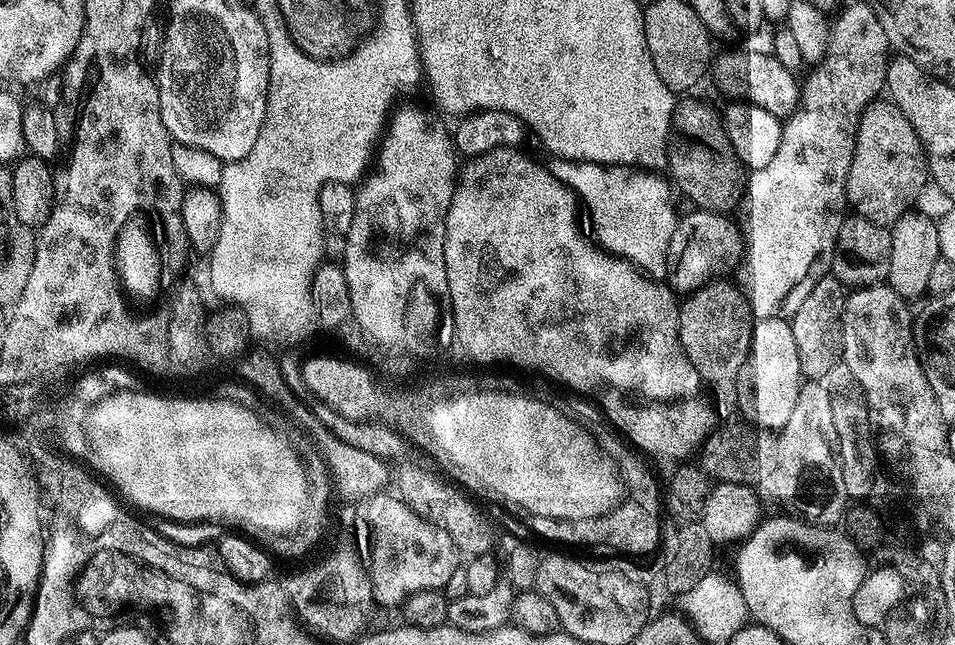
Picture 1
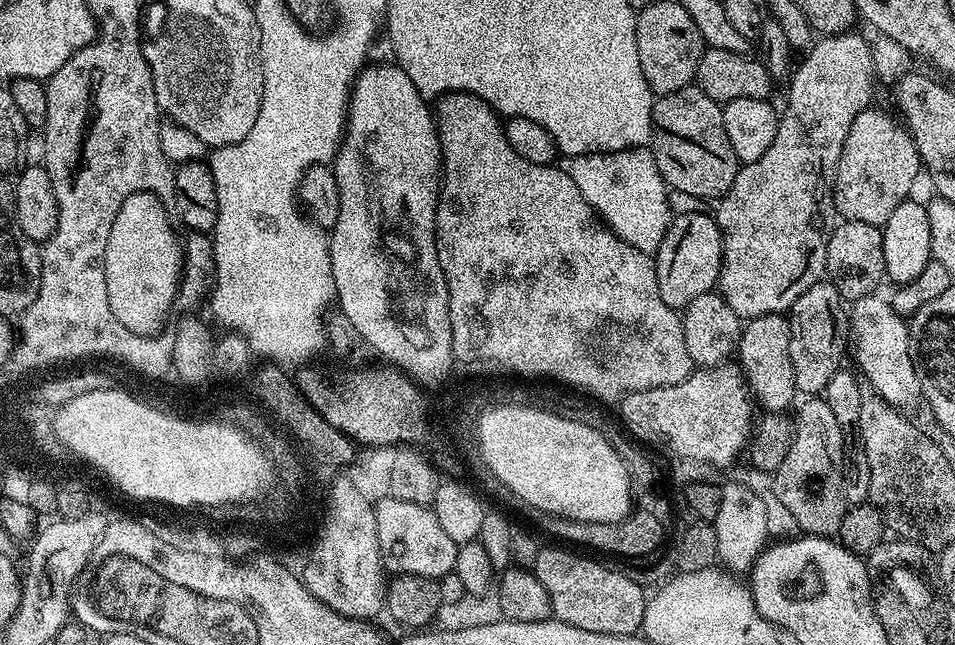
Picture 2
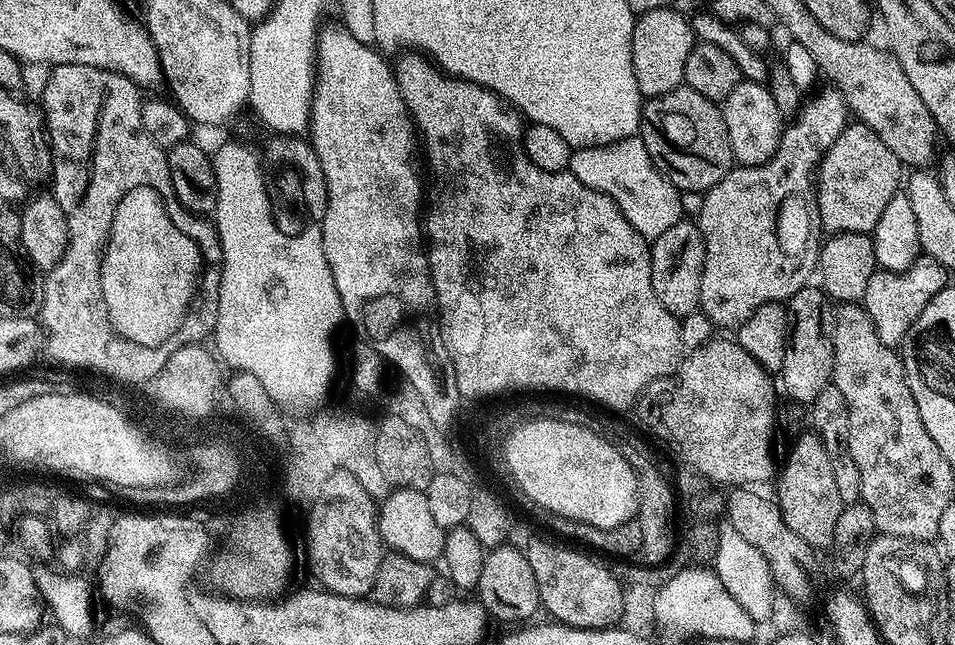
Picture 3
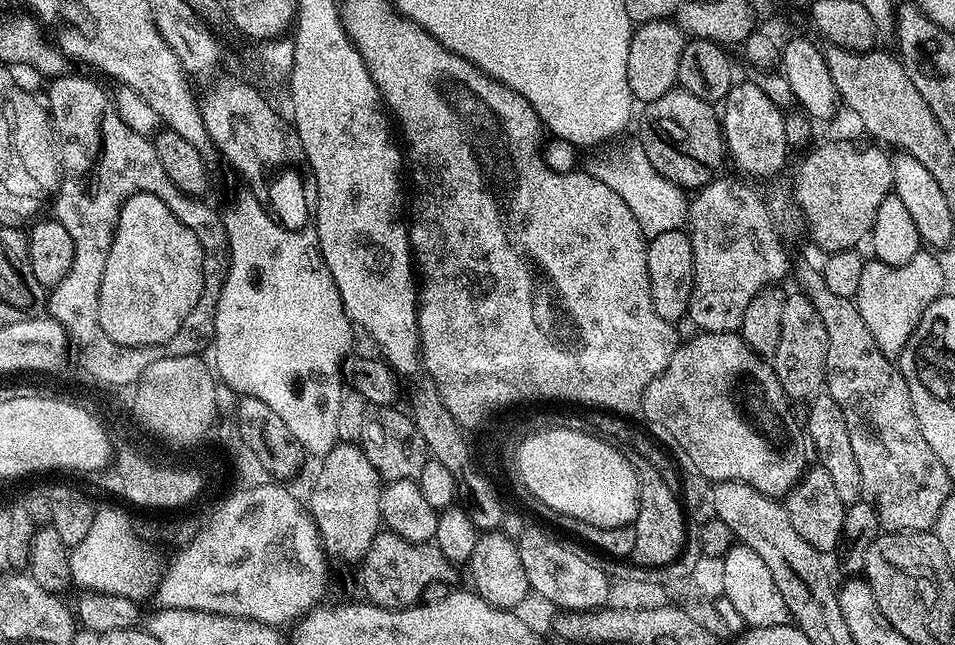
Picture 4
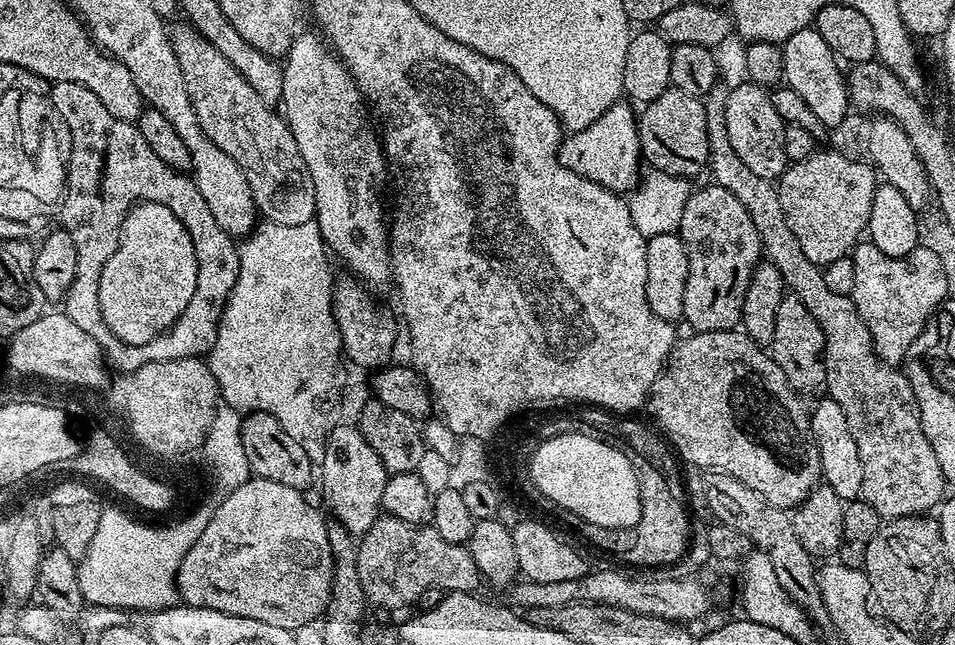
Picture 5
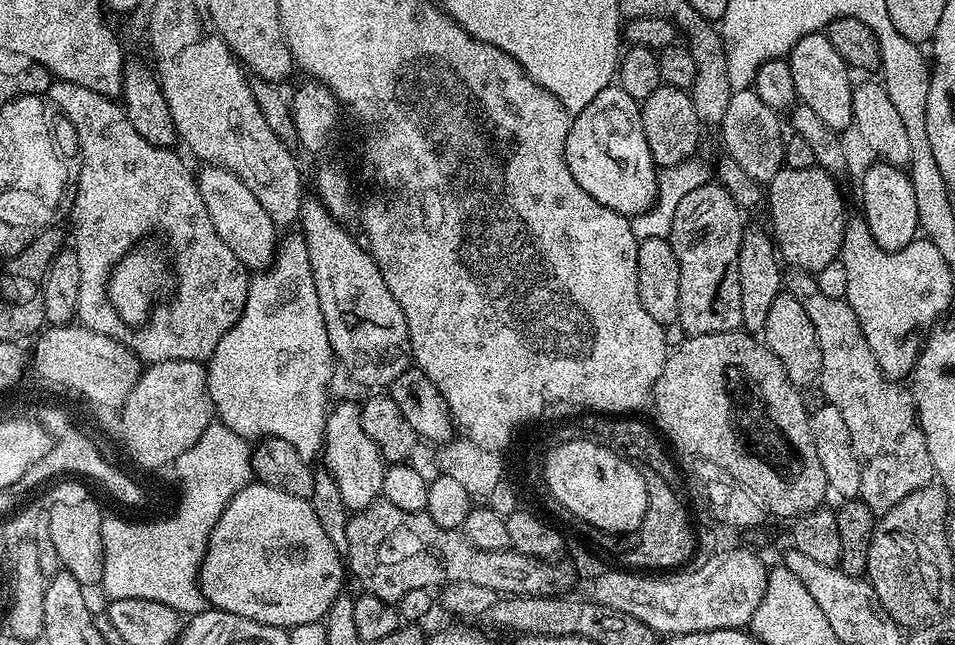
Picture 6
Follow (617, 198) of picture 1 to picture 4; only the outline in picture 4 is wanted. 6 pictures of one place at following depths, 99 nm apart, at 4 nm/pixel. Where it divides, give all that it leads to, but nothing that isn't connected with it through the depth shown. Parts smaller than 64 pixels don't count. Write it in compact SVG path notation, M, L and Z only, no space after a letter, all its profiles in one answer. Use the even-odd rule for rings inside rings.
M632 138L625 144L620 143L616 142L611 146L604 146L593 151L589 155L593 156L585 164L583 161L583 171L598 178L598 182L610 186L610 190L614 190L614 194L618 194L618 198L622 198L622 202L630 206L630 214L638 218L638 226L644 231L645 237L666 234L666 230L675 228L683 229L690 207L690 200L685 189L670 182L662 174L658 174L658 170L654 170L650 158L646 158L646 150L642 150L639 139Z

